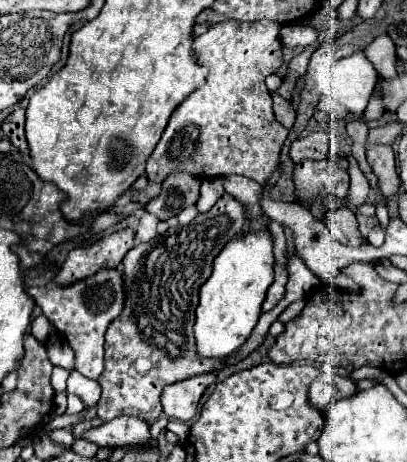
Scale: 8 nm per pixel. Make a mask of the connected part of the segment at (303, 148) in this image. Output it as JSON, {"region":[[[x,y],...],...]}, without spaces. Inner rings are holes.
{"region":[[[325,130],[313,132],[307,138],[297,138],[291,146],[291,158],[293,158],[293,162],[301,162],[307,158],[323,160],[323,158],[327,158],[329,142],[331,142],[331,136]]]}

